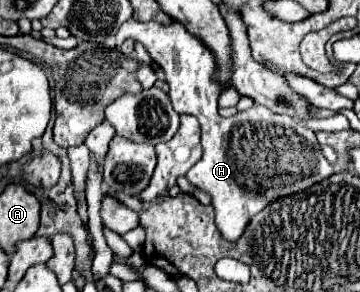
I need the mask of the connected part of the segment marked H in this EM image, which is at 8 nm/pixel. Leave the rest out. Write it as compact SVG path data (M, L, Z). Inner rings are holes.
M131 18L121 24L117 44L123 44L127 38L141 42L153 62L163 68L175 112L193 114L201 124L203 156L187 172L187 180L211 196L215 224L225 240L239 240L249 220L273 200L289 196L291 192L303 192L335 174L335 168L321 154L315 132L291 116L269 112L265 106L253 106L231 118L221 118L217 114L217 102L223 86L215 80L217 58L181 22L173 20L169 26L163 26Z

